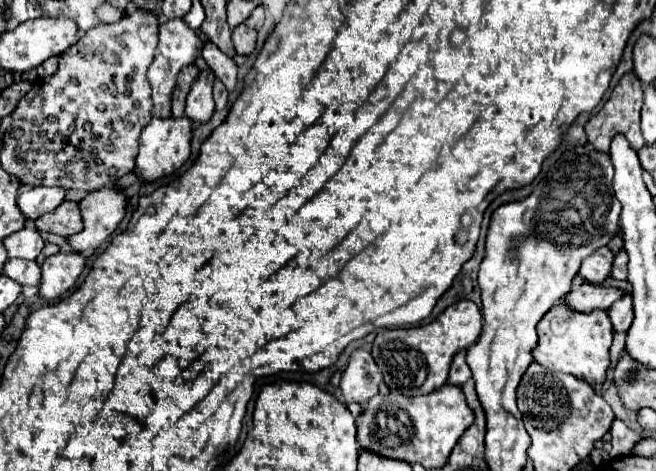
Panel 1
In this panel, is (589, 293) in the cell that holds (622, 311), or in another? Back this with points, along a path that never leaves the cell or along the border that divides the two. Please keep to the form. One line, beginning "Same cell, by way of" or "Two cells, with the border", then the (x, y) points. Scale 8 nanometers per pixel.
Two cells, with the border (607, 311), (612, 307), (612, 304), (614, 304), (614, 302), (621, 300), (621, 297), (626, 296), (628, 292)

